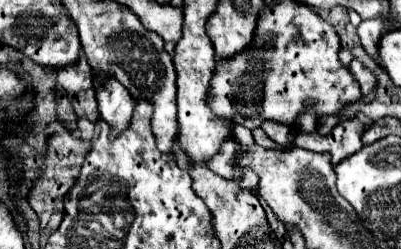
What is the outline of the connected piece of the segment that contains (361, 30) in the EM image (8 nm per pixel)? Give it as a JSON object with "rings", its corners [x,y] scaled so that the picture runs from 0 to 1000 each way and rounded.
{"rings":[[[933,72],[928,84],[903,84],[893,100],[893,141],[898,165],[913,197],[913,213],[938,245],[938,173],[948,165],[948,141],[955,141],[955,88],[948,72]]]}

